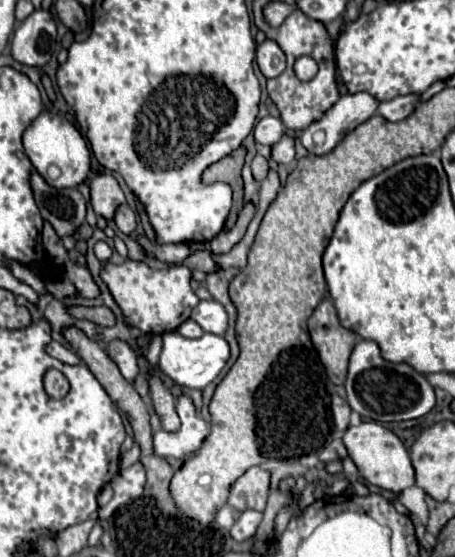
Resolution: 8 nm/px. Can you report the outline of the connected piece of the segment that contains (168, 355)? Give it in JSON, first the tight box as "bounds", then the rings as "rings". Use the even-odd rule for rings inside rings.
{"bounds":[158,332,230,390],"rings":[[[168,332],[168,334],[164,334],[164,346],[162,346],[158,366],[160,366],[160,372],[164,376],[168,376],[174,384],[202,390],[206,384],[210,384],[220,374],[220,370],[224,368],[228,358],[230,358],[230,348],[222,336],[204,334],[202,338],[190,340],[178,332]]]}

